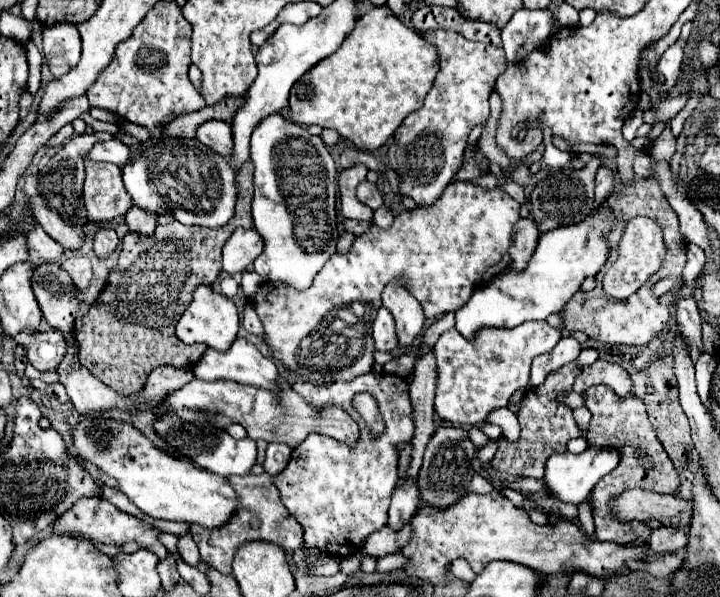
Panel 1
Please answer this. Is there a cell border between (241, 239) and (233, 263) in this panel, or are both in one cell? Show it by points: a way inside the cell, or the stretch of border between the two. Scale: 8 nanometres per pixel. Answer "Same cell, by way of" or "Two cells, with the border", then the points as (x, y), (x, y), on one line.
Same cell, by way of (232, 251)

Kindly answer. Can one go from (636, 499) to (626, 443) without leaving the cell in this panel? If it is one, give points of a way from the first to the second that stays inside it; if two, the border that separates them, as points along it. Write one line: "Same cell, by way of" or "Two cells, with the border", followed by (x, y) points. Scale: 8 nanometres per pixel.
Two cells, with the border (646, 522), (622, 521), (614, 515), (611, 502), (627, 490), (637, 488), (661, 494), (678, 495)

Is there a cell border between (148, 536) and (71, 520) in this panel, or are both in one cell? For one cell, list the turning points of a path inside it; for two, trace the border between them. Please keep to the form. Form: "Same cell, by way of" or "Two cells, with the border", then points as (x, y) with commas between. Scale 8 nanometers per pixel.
Same cell, by way of (96, 530)

